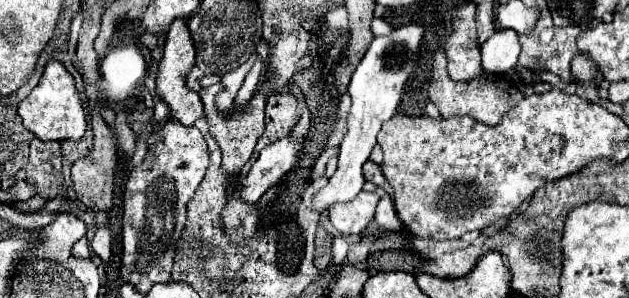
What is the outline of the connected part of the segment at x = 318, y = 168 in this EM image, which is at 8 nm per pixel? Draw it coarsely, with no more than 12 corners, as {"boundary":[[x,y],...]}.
{"boundary":[[335,147],[319,155],[311,169],[310,179],[325,173],[327,159],[337,155]]}

